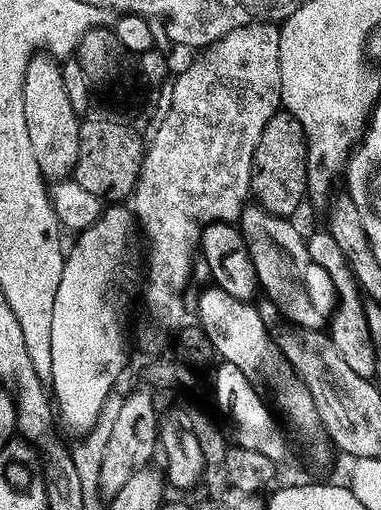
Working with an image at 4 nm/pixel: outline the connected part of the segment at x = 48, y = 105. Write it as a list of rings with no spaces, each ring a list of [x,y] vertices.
[[[32,57],[27,63],[23,82],[23,105],[25,129],[29,129],[29,142],[43,179],[66,180],[77,165],[81,119],[73,105],[69,105],[69,93],[65,93],[63,72],[54,58]]]

